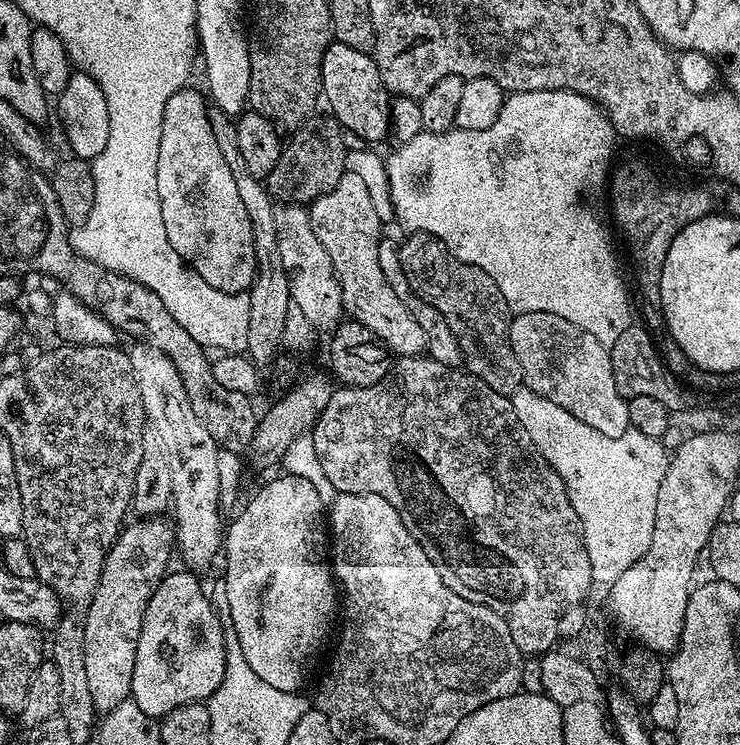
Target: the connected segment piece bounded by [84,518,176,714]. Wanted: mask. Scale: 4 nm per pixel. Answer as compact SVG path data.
M136 518L125 523L120 529L120 535L112 542L107 554L104 555L104 565L98 586L92 595L88 613L84 619L84 657L86 658L86 679L90 685L90 694L94 698L97 713L105 714L114 710L123 700L132 695L136 676L136 655L142 652L142 637L146 632L146 617L150 598L154 598L154 590L163 582L169 571L172 556L174 560L174 545L176 533L173 525L164 518Z

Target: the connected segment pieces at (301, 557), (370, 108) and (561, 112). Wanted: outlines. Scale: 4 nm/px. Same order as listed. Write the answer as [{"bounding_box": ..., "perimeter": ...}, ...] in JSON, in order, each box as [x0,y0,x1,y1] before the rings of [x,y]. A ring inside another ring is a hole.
[{"bounding_box":[222,474,338,693],"perimeter":[[[280,474],[277,480],[264,484],[252,496],[248,505],[235,513],[226,528],[222,561],[228,606],[226,615],[232,619],[230,630],[238,634],[242,658],[250,670],[274,690],[299,693],[304,684],[304,667],[324,644],[332,623],[338,620],[338,584],[330,560],[330,540],[326,535],[326,506],[318,498],[306,478]]]},{"bounding_box":[320,43,390,142],"perimeter":[[[332,43],[320,63],[322,96],[341,128],[358,134],[366,142],[380,140],[390,132],[390,93],[384,87],[375,59],[345,44]]]},{"bounding_box":[387,89,634,346],"perimeter":[[[560,89],[530,90],[528,93],[505,95],[502,114],[498,114],[494,126],[486,126],[486,130],[462,130],[453,127],[449,131],[440,133],[422,131],[411,140],[401,143],[392,157],[390,155],[387,157],[388,185],[395,223],[400,223],[405,228],[405,233],[424,232],[428,236],[438,238],[447,246],[450,255],[458,257],[459,260],[467,260],[468,263],[486,270],[486,274],[494,278],[494,286],[498,286],[502,298],[506,298],[509,313],[558,314],[558,318],[566,318],[566,322],[574,322],[578,330],[586,330],[586,334],[594,334],[598,342],[611,346],[614,342],[618,342],[622,330],[626,330],[633,323],[634,304],[630,299],[629,289],[628,292],[624,289],[624,280],[620,277],[620,268],[616,265],[616,256],[608,245],[608,236],[604,233],[603,226],[596,221],[594,213],[579,208],[576,203],[579,202],[584,188],[592,188],[603,180],[605,183],[610,165],[613,163],[612,151],[615,150],[616,143],[618,143],[616,129],[608,121],[604,109],[592,100],[586,99],[582,94]]]}]

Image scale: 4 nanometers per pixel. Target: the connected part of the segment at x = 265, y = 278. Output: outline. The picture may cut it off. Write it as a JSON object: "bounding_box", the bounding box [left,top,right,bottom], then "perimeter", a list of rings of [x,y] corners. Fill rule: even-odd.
{"bounding_box":[208,106,291,367],"perimeter":[[[212,106],[208,109],[211,132],[226,159],[238,189],[238,195],[244,203],[254,238],[254,250],[257,258],[256,276],[247,293],[250,298],[249,333],[247,334],[246,352],[257,367],[269,367],[277,357],[283,345],[282,331],[286,324],[286,313],[291,304],[289,294],[288,272],[283,269],[282,256],[278,249],[278,234],[274,223],[275,203],[267,187],[259,177],[250,174],[250,170],[239,153],[238,132],[233,117],[228,116],[221,108]]]}

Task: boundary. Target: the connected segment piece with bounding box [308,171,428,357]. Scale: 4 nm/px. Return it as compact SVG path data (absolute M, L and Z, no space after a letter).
M345 171L338 186L317 198L308 213L318 242L322 242L326 254L330 254L342 290L345 313L375 334L389 353L397 357L421 355L428 346L426 334L422 334L422 326L414 322L414 314L410 314L404 299L388 285L386 274L382 274L382 266L378 263L382 221L378 218L378 210L374 210L370 190L366 190L356 175Z

